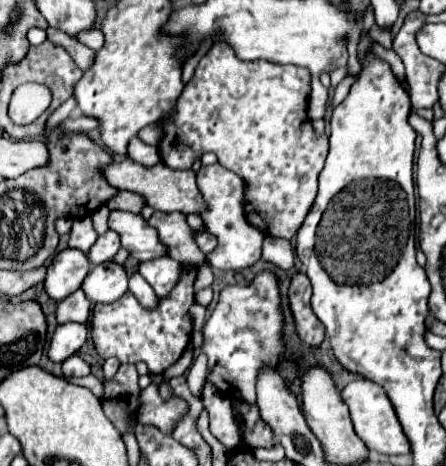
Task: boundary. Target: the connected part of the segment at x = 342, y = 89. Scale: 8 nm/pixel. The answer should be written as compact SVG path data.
M357 76L353 77L345 77L339 85L337 85L337 89L335 89L335 93L333 93L333 99L331 99L331 105L333 107L337 107L345 97L347 97L347 93L349 93L349 87L353 85L353 81L357 80Z

